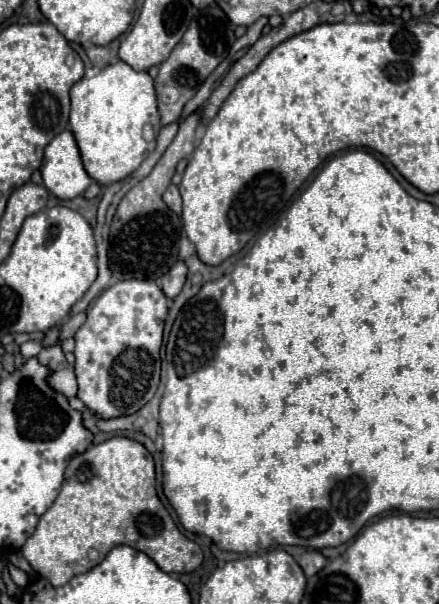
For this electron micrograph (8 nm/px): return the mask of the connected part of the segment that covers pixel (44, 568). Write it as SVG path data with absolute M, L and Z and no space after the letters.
M114 437L100 445L92 445L88 447L88 451L76 455L68 463L60 495L42 515L34 535L28 537L28 541L24 543L22 555L40 577L44 577L50 585L60 587L66 585L72 577L94 569L98 563L104 561L110 549L118 545L128 545L136 551L146 553L166 573L194 573L202 565L202 549L180 533L170 513L156 495L152 455L144 449L144 445L126 437Z

